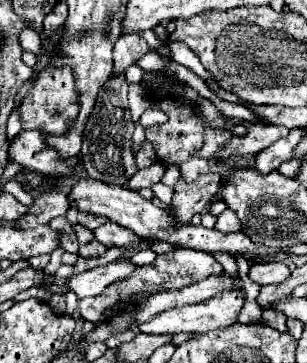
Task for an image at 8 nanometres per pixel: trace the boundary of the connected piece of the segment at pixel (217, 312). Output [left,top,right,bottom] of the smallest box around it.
[138,291,244,335]

